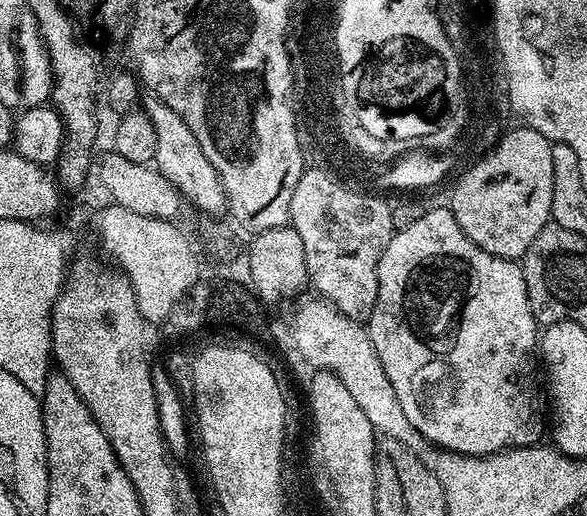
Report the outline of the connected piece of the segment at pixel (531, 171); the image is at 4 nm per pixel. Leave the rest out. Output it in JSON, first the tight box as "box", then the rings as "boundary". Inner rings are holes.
{"box":[451,131,554,261],"boundary":[[[516,131],[514,135],[508,133],[499,136],[496,148],[492,152],[488,151],[484,155],[485,163],[471,164],[468,172],[461,177],[460,180],[455,180],[456,199],[455,206],[451,209],[452,216],[458,221],[458,225],[466,233],[466,237],[470,237],[470,241],[474,241],[474,245],[478,245],[482,249],[486,249],[486,253],[494,253],[503,259],[511,259],[513,261],[523,260],[526,249],[530,249],[530,241],[534,241],[534,237],[538,237],[538,233],[542,233],[542,229],[551,220],[552,217],[552,202],[554,201],[554,159],[552,157],[552,143],[542,133],[535,135],[532,131]]]}

